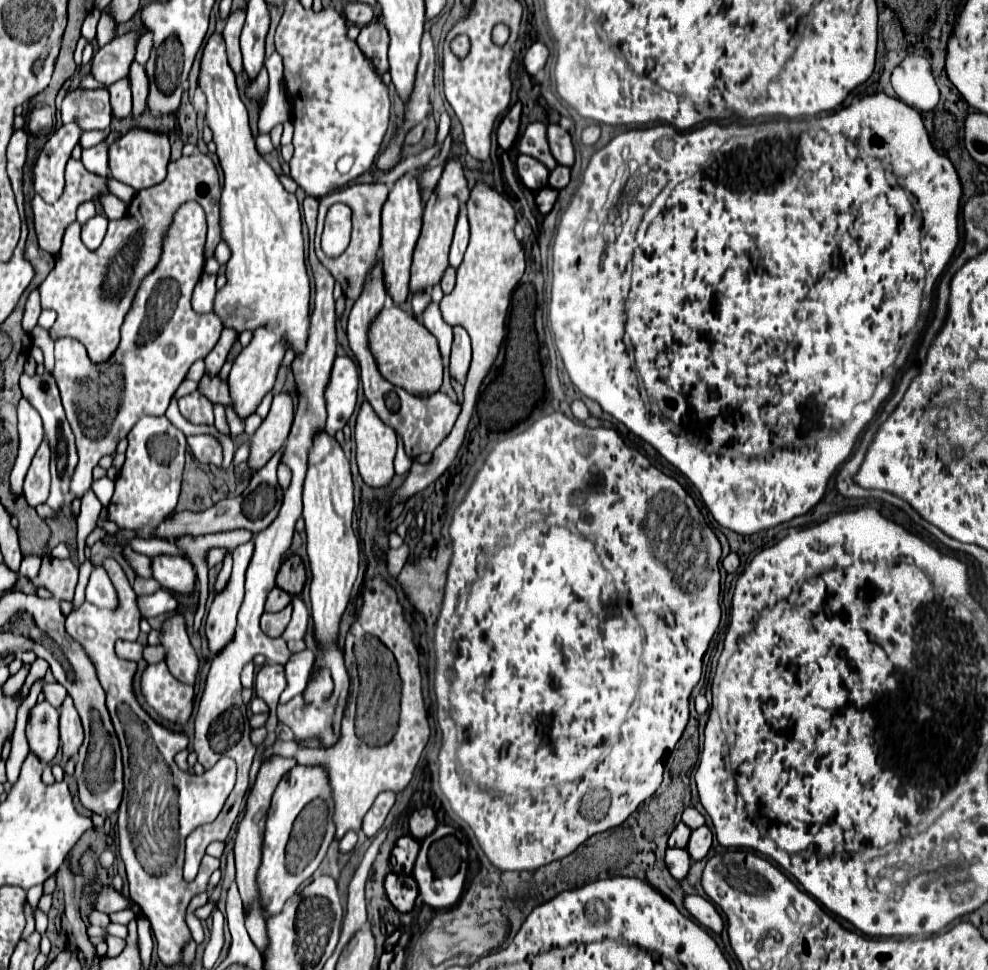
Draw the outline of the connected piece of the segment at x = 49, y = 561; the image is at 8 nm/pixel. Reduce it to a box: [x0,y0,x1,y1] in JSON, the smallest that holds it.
[39,556,79,600]

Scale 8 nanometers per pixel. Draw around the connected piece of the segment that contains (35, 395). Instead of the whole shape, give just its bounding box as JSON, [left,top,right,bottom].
[21,374,77,512]

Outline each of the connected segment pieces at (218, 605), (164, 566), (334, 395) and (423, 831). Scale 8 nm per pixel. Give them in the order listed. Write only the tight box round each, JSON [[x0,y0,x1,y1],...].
[[205,540,255,654],[153,556,197,598],[325,356,359,436],[409,808,437,840]]

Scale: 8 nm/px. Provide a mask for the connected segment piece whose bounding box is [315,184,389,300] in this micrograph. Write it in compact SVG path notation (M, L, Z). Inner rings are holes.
M351 184L351 186L345 186L341 190L335 190L335 192L331 192L331 194L321 198L319 218L317 218L317 234L315 234L315 252L317 252L317 258L321 260L321 264L331 270L335 280L341 282L343 294L347 298L357 300L361 296L365 280L367 280L369 272L375 268L375 264L377 264L379 240L381 240L381 236L379 236L379 230L381 230L381 208L383 208L383 204L387 200L387 194L389 194L387 184ZM335 202L343 202L343 204L347 204L353 210L353 234L351 234L351 242L349 242L347 250L339 258L329 258L321 250L321 230L323 230L323 220L325 220L325 214L329 210L329 206L335 204Z

